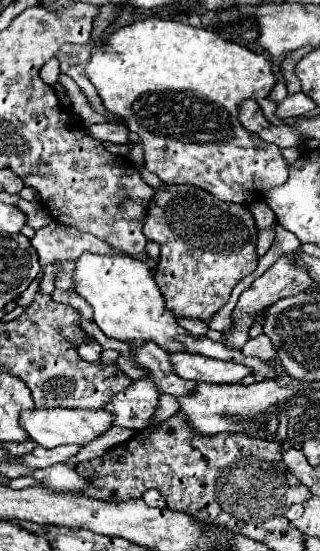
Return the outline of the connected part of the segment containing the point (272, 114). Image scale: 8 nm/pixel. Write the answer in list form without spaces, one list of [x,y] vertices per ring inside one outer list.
[[[264,98],[264,100],[258,100],[258,104],[262,106],[262,110],[264,110],[264,116],[270,120],[270,124],[284,124],[284,120],[282,118],[276,118],[276,104],[274,102],[270,102],[270,98]]]

